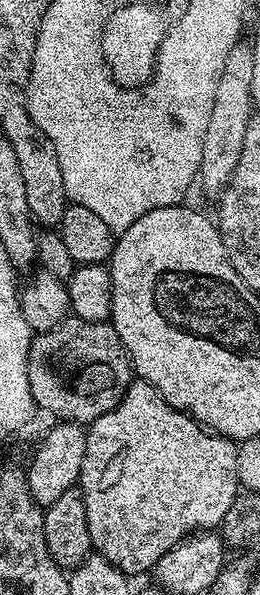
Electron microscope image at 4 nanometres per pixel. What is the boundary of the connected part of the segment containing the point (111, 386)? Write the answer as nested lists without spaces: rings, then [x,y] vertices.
[[[72,316],[64,318],[55,328],[42,330],[34,337],[27,356],[27,380],[31,384],[34,407],[38,411],[46,410],[54,414],[54,419],[63,422],[88,424],[111,412],[111,408],[119,404],[125,389],[134,378],[129,353],[123,348],[112,321],[92,322]]]

